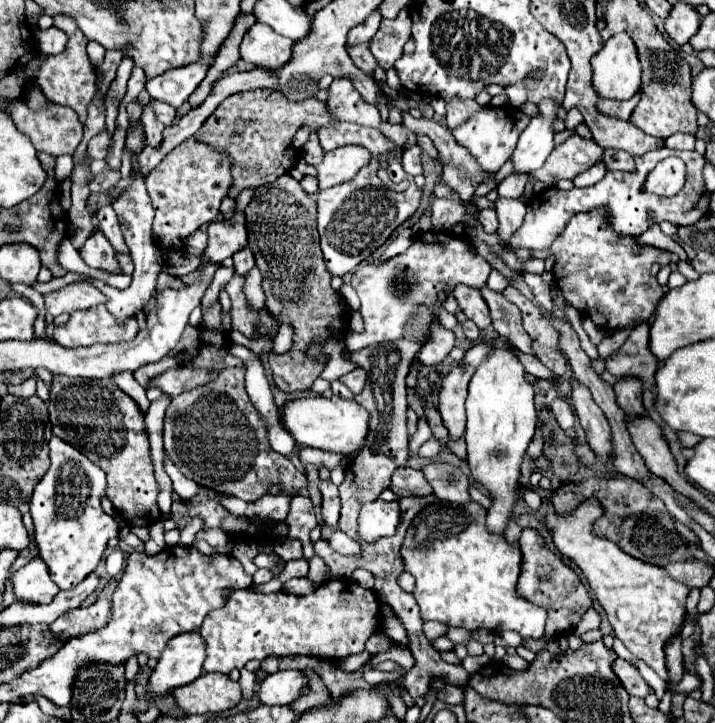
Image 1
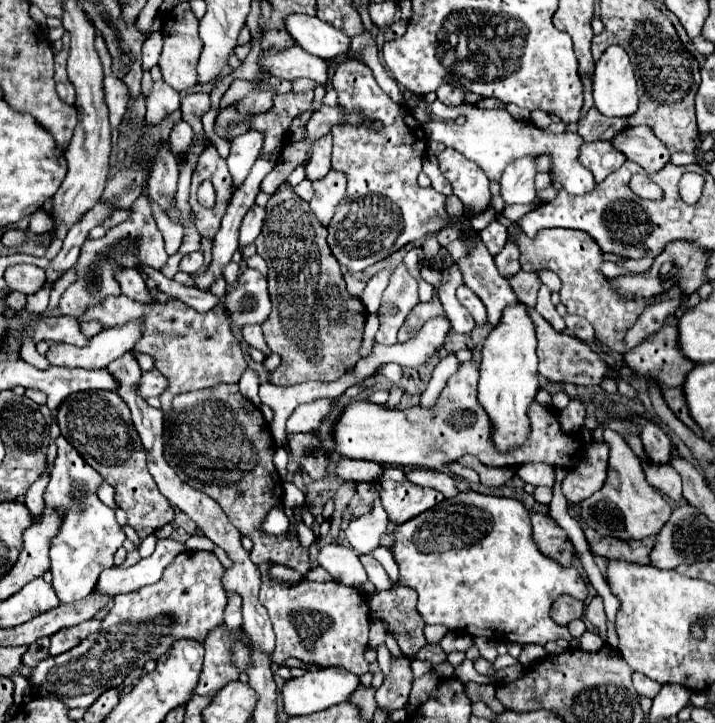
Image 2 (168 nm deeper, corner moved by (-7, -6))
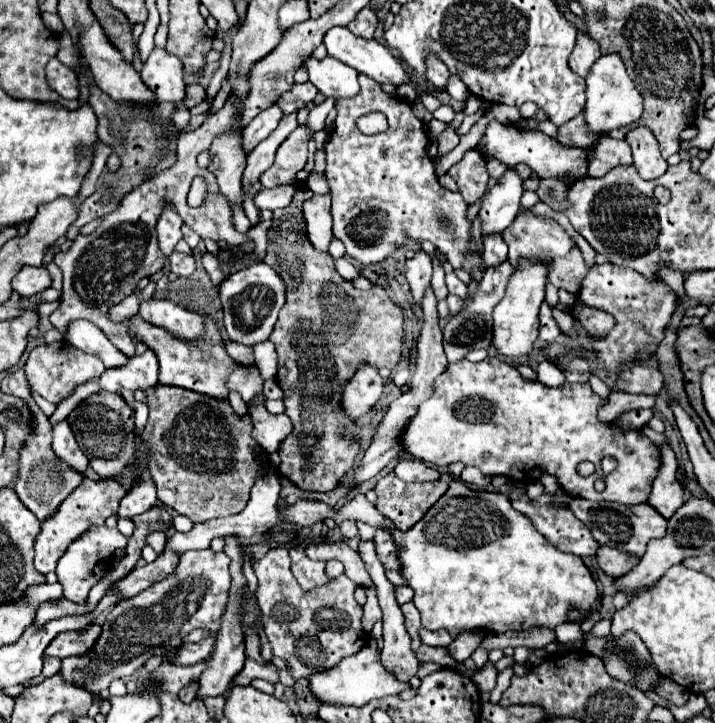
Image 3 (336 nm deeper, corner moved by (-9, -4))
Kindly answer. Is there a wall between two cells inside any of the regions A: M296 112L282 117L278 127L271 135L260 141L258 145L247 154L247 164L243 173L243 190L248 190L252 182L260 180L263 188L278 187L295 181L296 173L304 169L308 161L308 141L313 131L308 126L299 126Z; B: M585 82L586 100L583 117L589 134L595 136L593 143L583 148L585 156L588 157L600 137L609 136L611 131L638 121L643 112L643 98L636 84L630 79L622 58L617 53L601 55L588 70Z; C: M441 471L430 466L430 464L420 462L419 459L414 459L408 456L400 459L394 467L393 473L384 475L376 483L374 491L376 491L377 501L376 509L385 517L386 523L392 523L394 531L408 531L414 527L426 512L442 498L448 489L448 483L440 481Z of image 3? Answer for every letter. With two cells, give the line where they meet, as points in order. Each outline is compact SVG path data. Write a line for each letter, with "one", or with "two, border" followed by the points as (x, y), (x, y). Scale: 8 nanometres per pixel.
A: two, border (298, 125), (277, 147), (272, 164), (259, 175), (259, 179)
B: one
C: two, border (393, 472), (404, 481), (438, 480)

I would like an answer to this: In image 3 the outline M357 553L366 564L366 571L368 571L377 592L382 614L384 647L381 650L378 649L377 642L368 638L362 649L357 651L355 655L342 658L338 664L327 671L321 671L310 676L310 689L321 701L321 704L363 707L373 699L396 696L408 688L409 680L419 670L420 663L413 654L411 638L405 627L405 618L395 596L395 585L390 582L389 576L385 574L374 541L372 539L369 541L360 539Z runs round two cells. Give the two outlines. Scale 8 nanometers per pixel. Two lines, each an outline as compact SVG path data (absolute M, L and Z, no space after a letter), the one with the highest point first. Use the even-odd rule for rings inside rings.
M360 539L358 543L357 553L359 558L366 564L366 571L370 575L373 586L375 586L375 591L377 592L377 599L379 603L379 608L381 609L381 619L383 622L383 643L384 647L381 649L381 662L387 671L392 672L398 680L409 683L412 676L415 676L419 670L419 661L413 654L411 648L411 638L405 627L405 618L402 614L402 609L395 596L395 585L390 582L389 576L385 574L385 569L383 564L380 562L376 552L376 545L374 541L370 539L362 540Z
M368 638L355 655L342 658L334 667L310 676L309 680L311 691L321 704L333 704L333 706L363 707L373 699L396 696L408 688L407 683L398 680L392 672L384 668L381 662L381 650L372 638Z

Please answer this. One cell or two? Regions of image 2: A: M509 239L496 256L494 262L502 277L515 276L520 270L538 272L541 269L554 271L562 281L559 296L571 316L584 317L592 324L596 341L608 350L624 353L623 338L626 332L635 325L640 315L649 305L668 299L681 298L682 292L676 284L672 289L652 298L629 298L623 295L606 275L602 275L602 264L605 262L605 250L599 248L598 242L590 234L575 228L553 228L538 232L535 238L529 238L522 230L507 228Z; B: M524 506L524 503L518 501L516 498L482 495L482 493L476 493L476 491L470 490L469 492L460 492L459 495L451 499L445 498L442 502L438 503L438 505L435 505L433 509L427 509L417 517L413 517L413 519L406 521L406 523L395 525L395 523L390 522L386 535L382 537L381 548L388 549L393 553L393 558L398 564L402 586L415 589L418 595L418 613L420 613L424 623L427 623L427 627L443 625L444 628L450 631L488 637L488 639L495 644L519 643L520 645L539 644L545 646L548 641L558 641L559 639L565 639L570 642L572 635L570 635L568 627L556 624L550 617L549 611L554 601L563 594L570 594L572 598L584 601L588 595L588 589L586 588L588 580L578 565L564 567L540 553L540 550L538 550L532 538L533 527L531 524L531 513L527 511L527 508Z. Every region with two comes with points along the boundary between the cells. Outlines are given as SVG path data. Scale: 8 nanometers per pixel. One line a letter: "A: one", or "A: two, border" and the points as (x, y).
A: two, border (510, 235), (512, 234), (515, 237), (521, 269)
B: one

